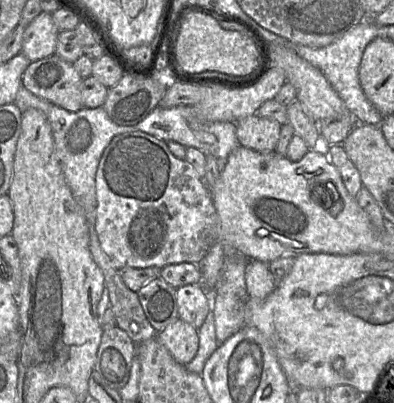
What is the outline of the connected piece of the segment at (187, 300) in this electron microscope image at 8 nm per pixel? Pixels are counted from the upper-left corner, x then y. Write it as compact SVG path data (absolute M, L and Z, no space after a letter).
M188 284L176 288L178 317L199 328L209 310L210 297L201 284Z

